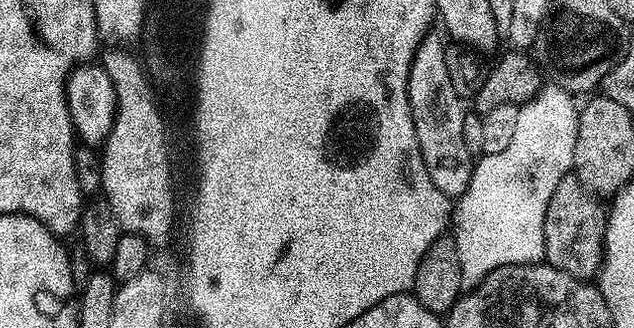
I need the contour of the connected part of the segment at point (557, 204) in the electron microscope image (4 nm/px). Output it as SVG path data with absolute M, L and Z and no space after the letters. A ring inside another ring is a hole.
M569 175L562 179L562 183L558 183L558 187L554 187L554 195L550 195L550 203L546 203L546 223L544 224L544 261L549 265L553 265L555 269L565 269L570 275L581 279L592 279L600 272L600 267L604 263L604 232L608 226L605 206L600 206L601 203L586 186L575 175Z

